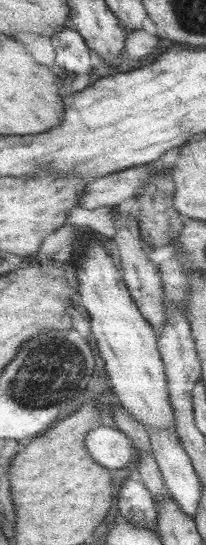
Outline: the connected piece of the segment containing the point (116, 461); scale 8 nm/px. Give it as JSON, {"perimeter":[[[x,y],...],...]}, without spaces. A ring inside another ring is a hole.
{"perimeter":[[[96,427],[86,435],[86,451],[90,453],[90,457],[106,467],[106,469],[124,469],[128,467],[132,461],[136,461],[136,449],[130,441],[130,437],[126,437],[120,429],[112,429],[112,427]]]}

